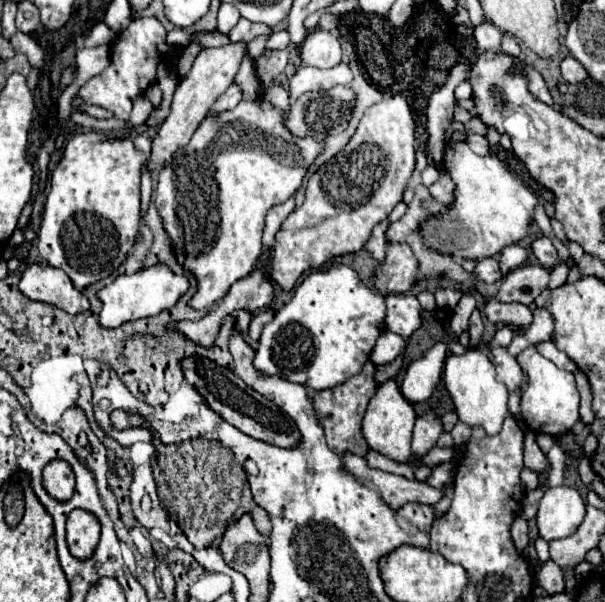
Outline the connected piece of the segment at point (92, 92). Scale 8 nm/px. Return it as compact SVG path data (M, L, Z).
M140 18L140 20L132 20L132 24L128 24L128 28L124 28L114 46L112 46L112 62L110 66L92 76L84 86L80 86L78 96L82 98L84 104L88 106L102 106L106 110L110 110L116 118L120 120L128 120L130 110L132 110L132 102L154 82L156 78L156 66L160 64L160 54L158 54L158 42L166 40L166 30L162 28L162 24L156 18Z

